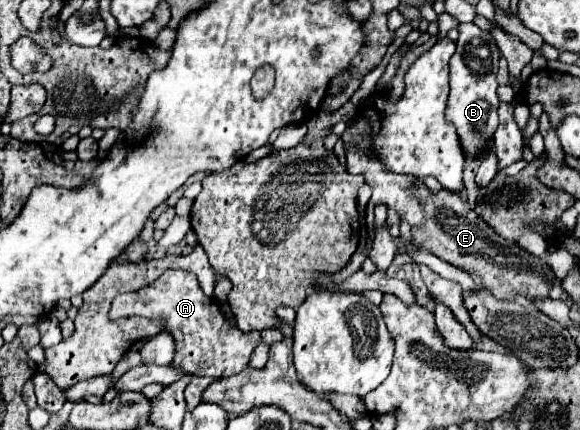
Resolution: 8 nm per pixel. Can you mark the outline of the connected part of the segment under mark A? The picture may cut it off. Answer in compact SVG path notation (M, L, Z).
M166 270L158 280L140 290L118 295L111 304L109 318L115 320L132 314L150 314L166 322L166 332L176 340L174 364L194 376L226 378L242 372L248 366L250 354L262 342L260 332L242 332L232 326L218 310L214 298L208 298L194 274L184 270Z

